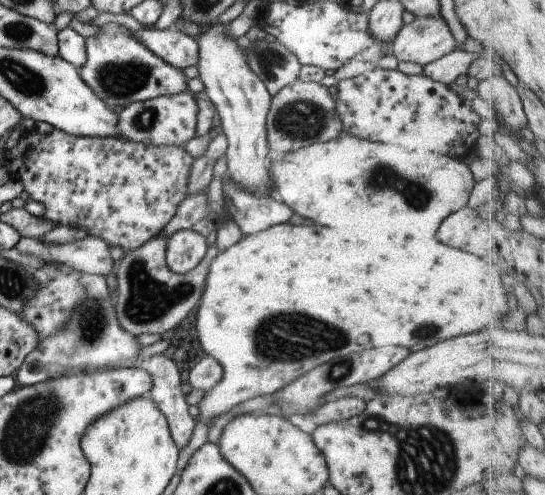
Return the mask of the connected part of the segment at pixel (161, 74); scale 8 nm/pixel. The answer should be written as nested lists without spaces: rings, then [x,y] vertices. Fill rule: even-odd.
[[[107,23],[94,36],[85,38],[85,64],[78,73],[88,87],[111,109],[131,103],[145,102],[153,97],[185,93],[188,78],[185,73],[155,56],[133,31],[117,23]]]

